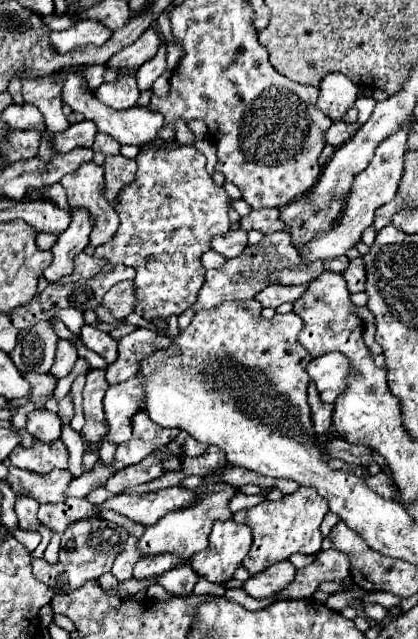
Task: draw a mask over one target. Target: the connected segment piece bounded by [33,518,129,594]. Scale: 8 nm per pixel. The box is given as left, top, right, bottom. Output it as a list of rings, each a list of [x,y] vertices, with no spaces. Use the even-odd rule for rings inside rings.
[[[89,518],[79,520],[67,528],[61,538],[59,562],[47,564],[45,560],[33,560],[33,576],[55,590],[55,594],[69,594],[71,590],[81,588],[85,582],[99,578],[101,574],[109,572],[117,554],[121,554],[123,544],[127,540],[127,530],[103,520],[103,518]]]

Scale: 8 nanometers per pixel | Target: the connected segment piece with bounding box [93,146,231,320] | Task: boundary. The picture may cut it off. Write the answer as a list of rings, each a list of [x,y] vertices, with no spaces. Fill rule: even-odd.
[[[179,146],[173,150],[159,148],[141,148],[137,154],[137,180],[129,184],[121,192],[121,200],[117,206],[119,212],[119,230],[113,240],[95,248],[95,258],[103,258],[111,264],[123,264],[137,270],[133,278],[135,288],[135,312],[145,320],[163,318],[167,320],[171,314],[181,314],[189,306],[195,304],[197,292],[205,282],[205,268],[201,264],[201,256],[211,250],[211,240],[215,236],[223,236],[229,232],[229,216],[227,216],[227,192],[217,186],[205,170],[205,156],[193,146]]]

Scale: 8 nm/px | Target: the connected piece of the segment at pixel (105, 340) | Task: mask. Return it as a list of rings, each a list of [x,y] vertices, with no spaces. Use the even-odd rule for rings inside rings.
[[[85,326],[81,332],[81,340],[85,342],[85,346],[89,350],[97,352],[109,364],[113,364],[117,360],[117,340],[111,338],[107,332],[99,330],[97,326]]]

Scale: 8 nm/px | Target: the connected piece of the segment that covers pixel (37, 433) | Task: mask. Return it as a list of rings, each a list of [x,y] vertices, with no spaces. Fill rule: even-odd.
[[[41,410],[41,412],[29,412],[27,416],[27,426],[25,430],[29,434],[33,434],[35,438],[39,438],[41,442],[53,442],[61,436],[61,420],[59,416]]]

